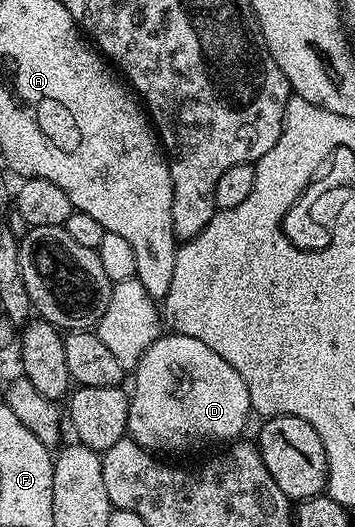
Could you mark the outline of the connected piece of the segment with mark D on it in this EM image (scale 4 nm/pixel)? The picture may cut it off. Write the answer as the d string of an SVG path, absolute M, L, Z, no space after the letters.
M166 332L159 336L144 352L137 366L133 367L134 390L130 394L130 411L126 429L129 437L140 443L145 450L162 452L158 450L182 450L193 442L222 442L230 444L243 437L242 429L246 421L252 418L250 397L240 372L216 356L208 344L203 344L192 336Z

